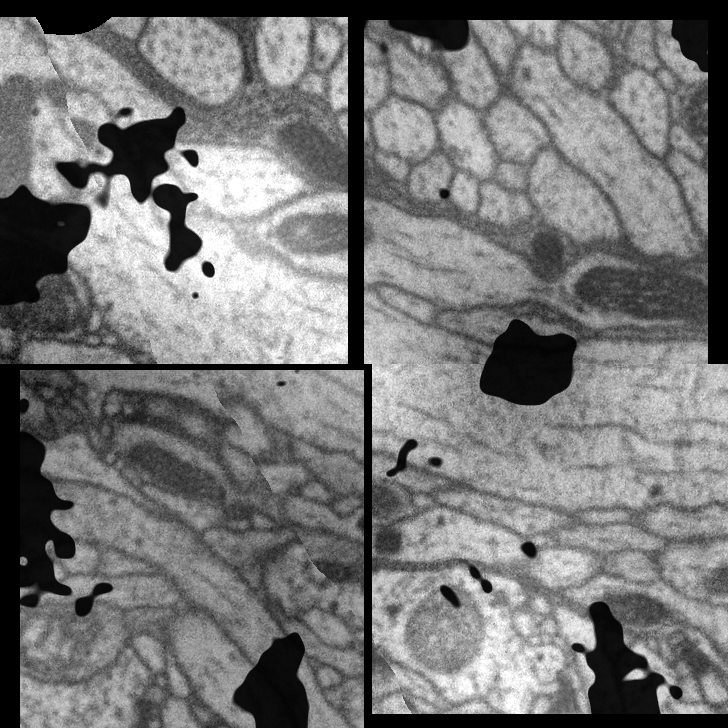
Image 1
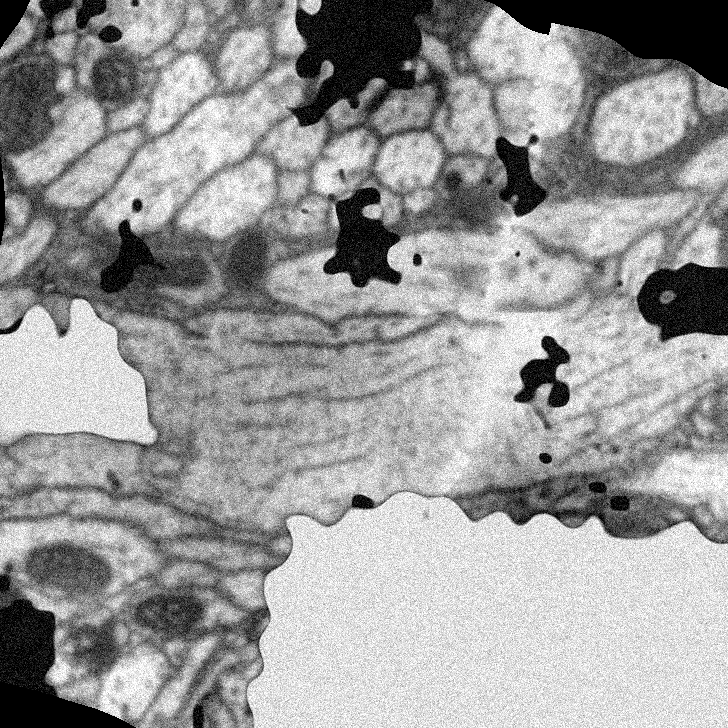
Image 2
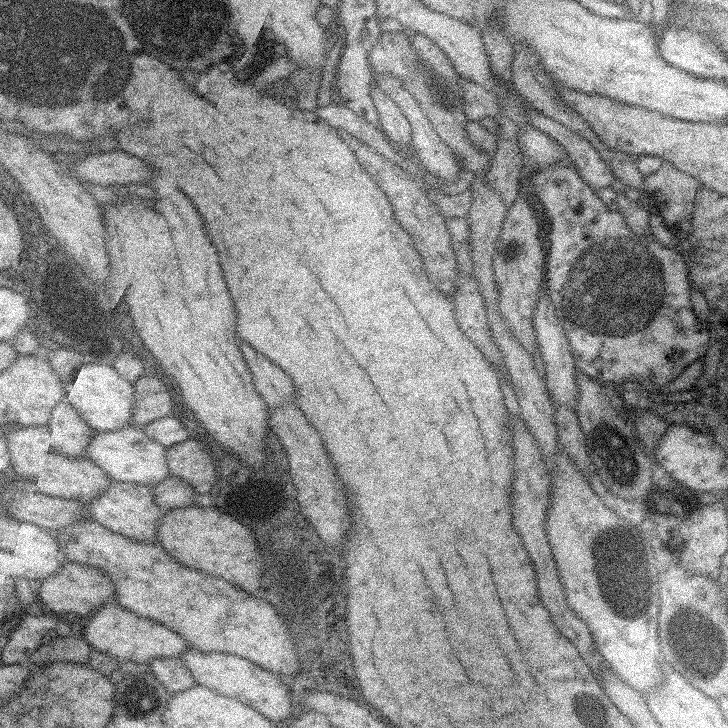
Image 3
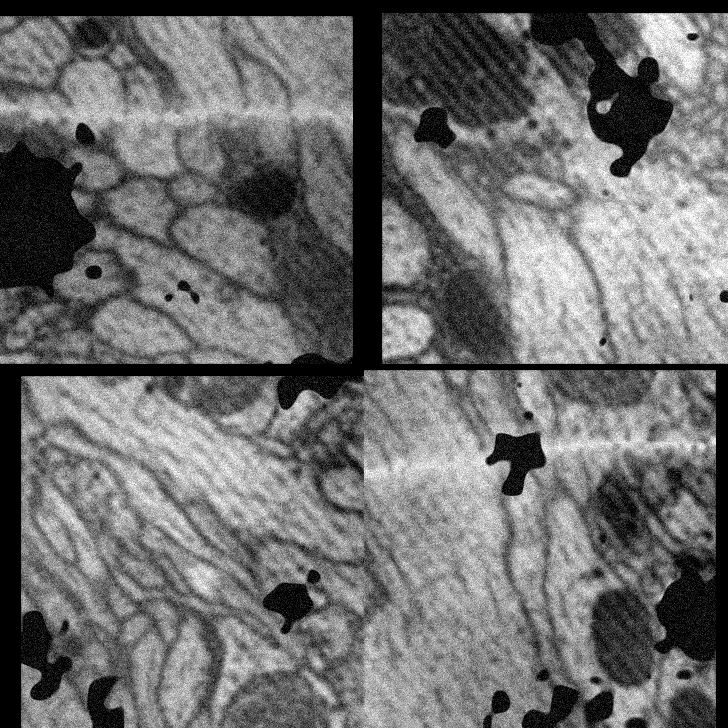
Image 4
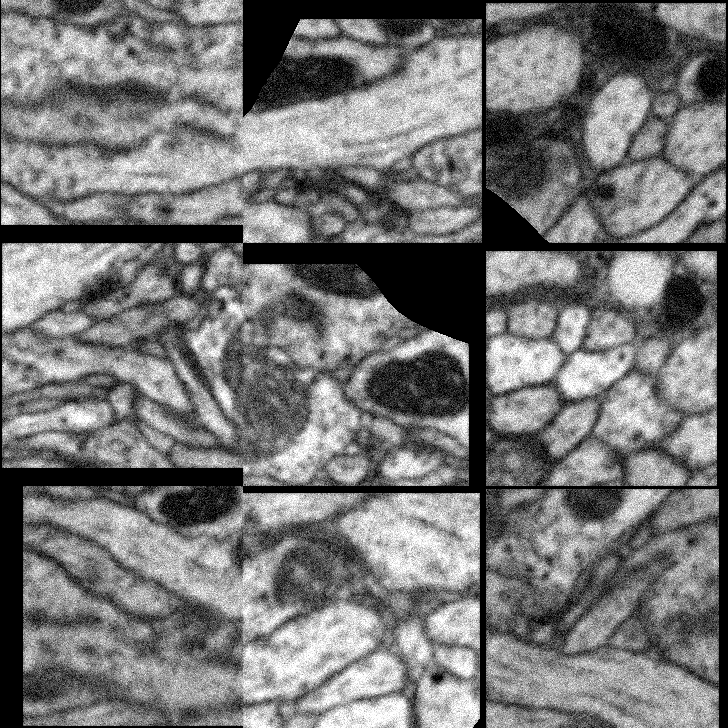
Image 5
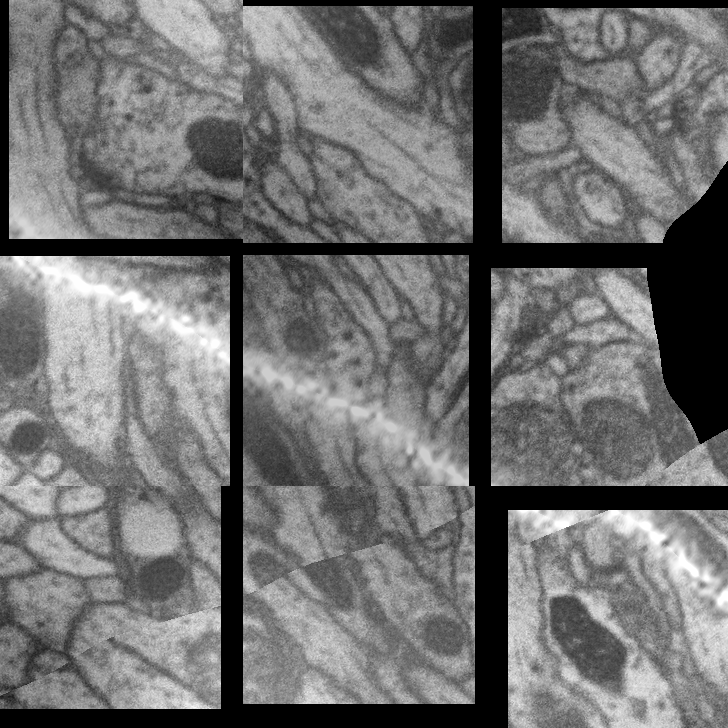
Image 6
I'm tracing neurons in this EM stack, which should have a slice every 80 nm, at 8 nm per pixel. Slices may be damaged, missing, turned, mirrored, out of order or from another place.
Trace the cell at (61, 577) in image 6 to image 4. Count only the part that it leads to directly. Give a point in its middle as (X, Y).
(142, 205)

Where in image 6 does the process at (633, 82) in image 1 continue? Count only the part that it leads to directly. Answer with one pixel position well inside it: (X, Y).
(63, 698)

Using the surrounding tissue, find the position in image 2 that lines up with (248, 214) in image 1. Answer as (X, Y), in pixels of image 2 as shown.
(558, 258)

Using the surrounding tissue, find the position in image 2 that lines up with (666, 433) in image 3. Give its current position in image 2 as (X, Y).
(179, 665)

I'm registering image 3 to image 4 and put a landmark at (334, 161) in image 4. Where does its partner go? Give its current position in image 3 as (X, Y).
(327, 462)

